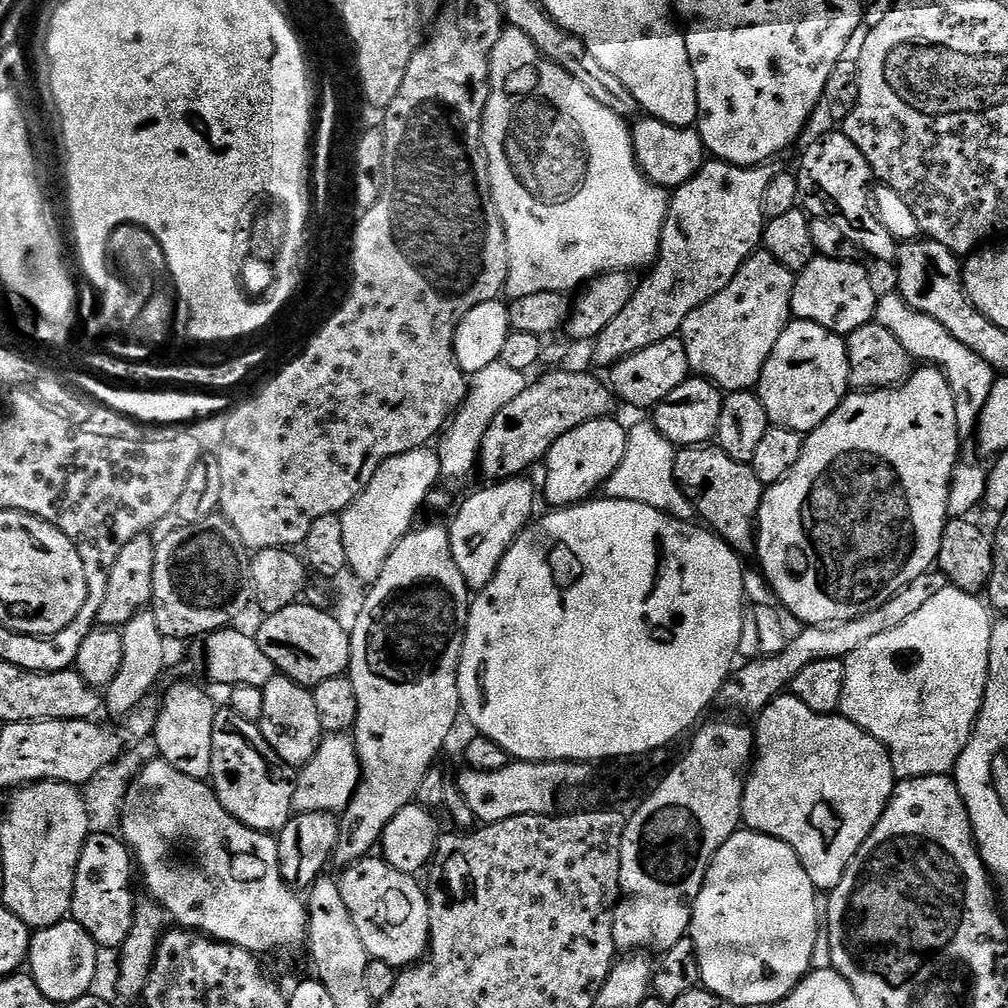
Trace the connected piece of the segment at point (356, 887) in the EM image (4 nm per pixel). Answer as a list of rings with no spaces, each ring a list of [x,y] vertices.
[[[375,855],[365,856],[364,859],[357,864],[349,864],[343,869],[344,872],[338,876],[340,885],[340,893],[342,899],[346,901],[346,910],[350,910],[350,918],[354,918],[354,926],[358,929],[358,935],[362,937],[362,946],[366,946],[369,957],[374,960],[381,960],[397,970],[403,970],[424,959],[428,950],[428,939],[430,938],[430,930],[432,929],[432,919],[430,918],[430,906],[428,905],[428,894],[423,883],[419,884],[417,877],[411,872],[403,872],[402,870],[394,870],[394,866],[390,866],[383,858],[377,858]]]

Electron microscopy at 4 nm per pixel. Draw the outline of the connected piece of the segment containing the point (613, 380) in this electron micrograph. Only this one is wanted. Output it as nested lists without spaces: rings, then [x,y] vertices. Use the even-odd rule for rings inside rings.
[[[676,336],[666,338],[662,342],[654,342],[654,346],[646,346],[630,354],[625,360],[619,360],[617,364],[612,365],[606,376],[617,401],[624,403],[625,400],[632,408],[648,408],[647,410],[655,409],[656,405],[666,398],[666,394],[678,390],[678,386],[682,386],[682,382],[689,378],[686,346]]]

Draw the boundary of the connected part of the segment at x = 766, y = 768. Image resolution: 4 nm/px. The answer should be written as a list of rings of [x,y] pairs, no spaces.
[[[791,694],[777,696],[771,704],[764,707],[763,712],[759,713],[757,720],[760,721],[754,724],[754,735],[756,738],[754,763],[747,773],[744,786],[743,823],[753,832],[761,832],[762,834],[773,836],[782,842],[786,842],[786,846],[790,846],[790,850],[794,850],[794,854],[798,854],[798,858],[802,862],[806,874],[810,874],[810,882],[813,886],[821,893],[831,893],[832,889],[838,886],[838,882],[842,882],[842,874],[846,874],[846,870],[850,866],[852,859],[858,854],[862,842],[866,842],[866,838],[882,818],[882,814],[892,797],[892,791],[897,786],[898,781],[894,774],[894,766],[892,765],[890,754],[886,750],[886,746],[882,746],[882,742],[878,742],[878,738],[866,734],[866,730],[862,730],[845,716],[839,714],[823,716],[822,714],[818,714],[814,710],[810,710],[810,706],[806,706],[806,702],[802,702],[797,696]]]

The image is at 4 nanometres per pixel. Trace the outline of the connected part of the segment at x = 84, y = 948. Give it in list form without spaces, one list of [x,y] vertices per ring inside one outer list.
[[[71,918],[52,927],[37,929],[28,951],[28,972],[38,984],[39,990],[58,1006],[67,1006],[70,1001],[87,995],[96,980],[100,947],[80,923]]]

